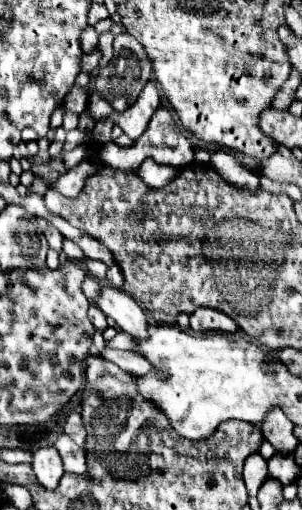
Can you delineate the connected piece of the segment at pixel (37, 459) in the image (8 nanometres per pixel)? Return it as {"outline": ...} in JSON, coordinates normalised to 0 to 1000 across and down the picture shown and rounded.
{"outline":[[[126,878],[106,886],[113,902],[106,902],[106,922],[126,937],[126,945],[152,957],[152,961],[179,961],[212,929],[205,918],[205,902],[185,878]]]}

